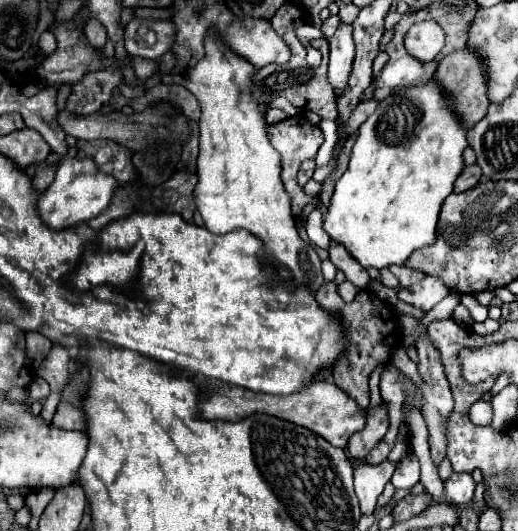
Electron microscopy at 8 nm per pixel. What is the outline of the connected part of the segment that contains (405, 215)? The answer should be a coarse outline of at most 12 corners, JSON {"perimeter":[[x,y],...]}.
{"perimeter":[[433,79],[359,127],[323,215],[365,269],[435,241],[467,129]]}

